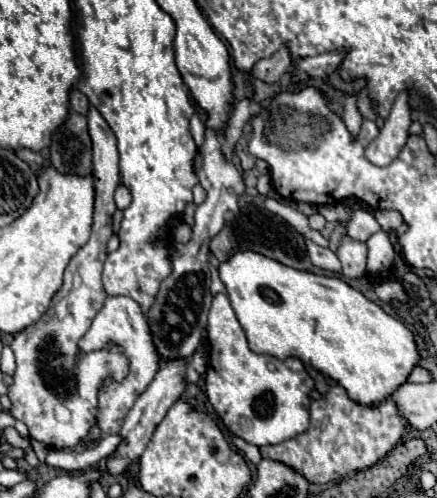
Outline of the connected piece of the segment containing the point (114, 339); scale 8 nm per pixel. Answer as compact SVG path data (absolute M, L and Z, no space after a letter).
M126 295L108 297L104 301L104 307L94 317L90 329L86 331L84 339L80 339L82 353L88 353L90 349L94 349L94 351L106 349L110 345L118 345L122 349L130 367L128 367L128 375L122 381L108 377L104 381L104 387L100 387L100 391L98 391L98 407L100 407L98 425L100 425L100 431L106 435L120 431L128 409L134 405L138 395L148 387L148 383L154 379L154 375L158 371L156 349L152 349L152 333L148 333L148 323L144 321L144 313L132 297L126 297Z

